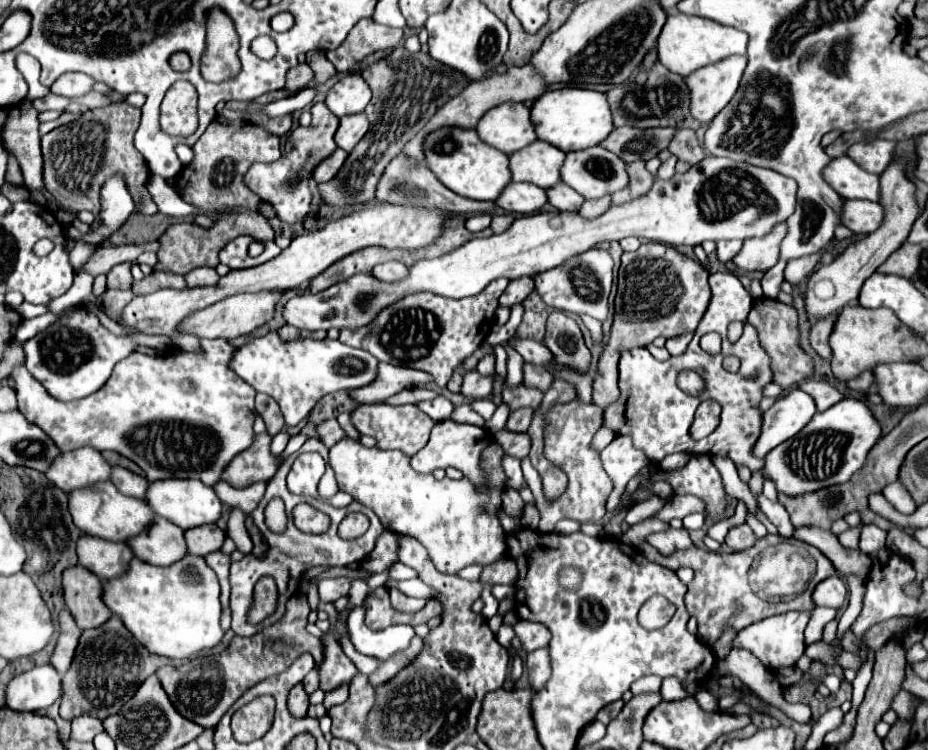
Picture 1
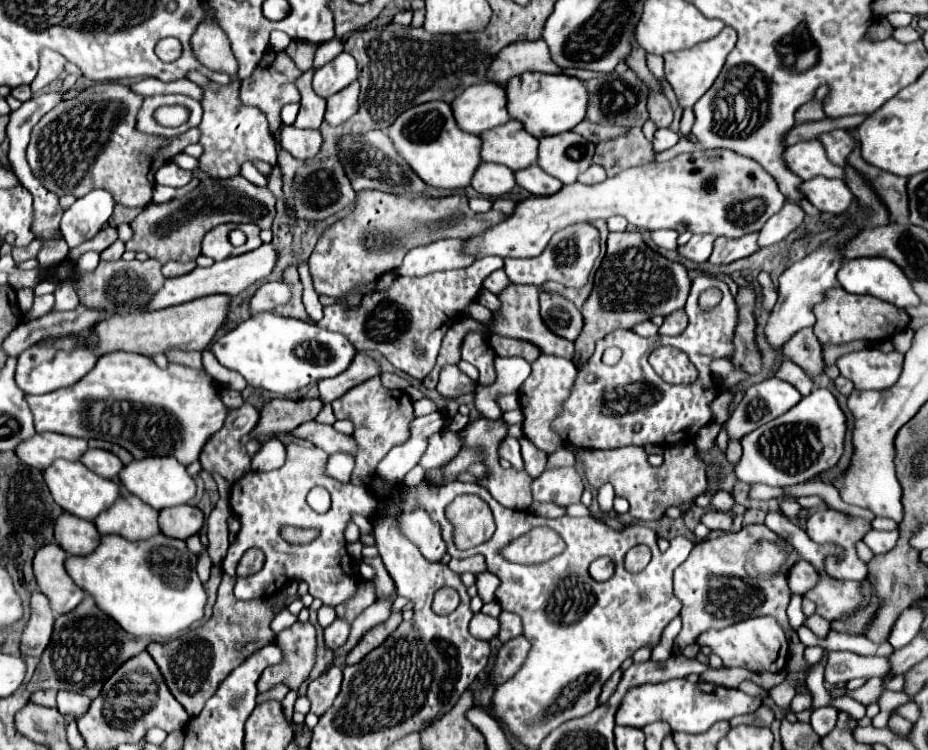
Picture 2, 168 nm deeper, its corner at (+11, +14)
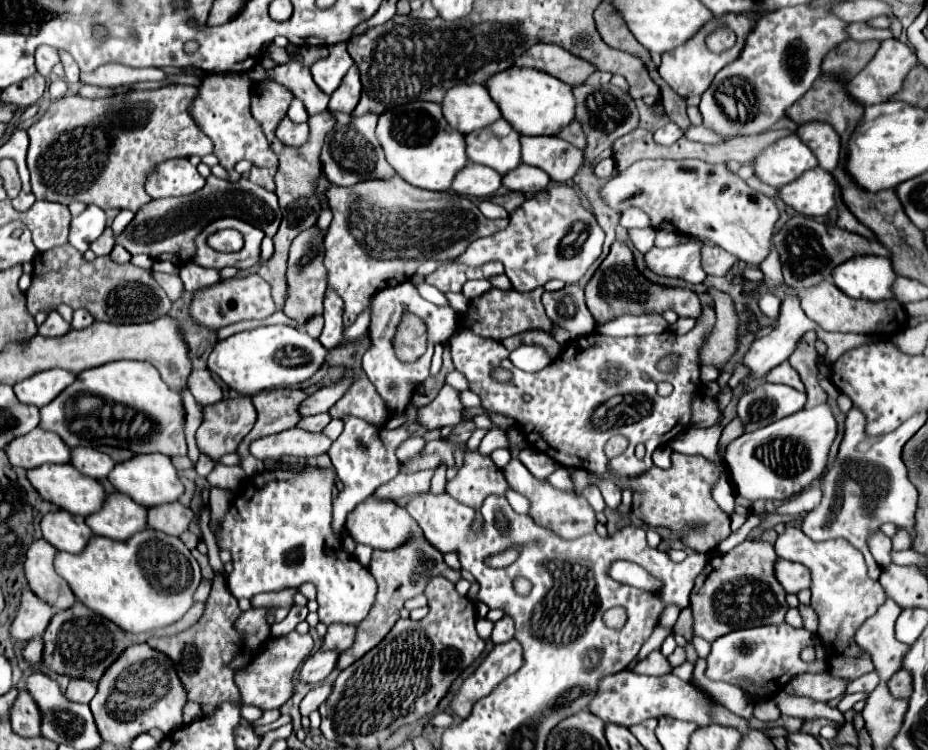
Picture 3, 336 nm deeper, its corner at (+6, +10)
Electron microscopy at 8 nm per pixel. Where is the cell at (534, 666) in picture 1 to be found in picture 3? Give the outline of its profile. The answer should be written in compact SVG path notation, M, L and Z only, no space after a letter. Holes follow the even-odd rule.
M513 639L501 645L495 645L487 657L481 661L477 671L473 671L461 685L461 689L451 699L451 709L457 717L467 718L477 699L491 693L505 677L513 675L523 663L521 645Z

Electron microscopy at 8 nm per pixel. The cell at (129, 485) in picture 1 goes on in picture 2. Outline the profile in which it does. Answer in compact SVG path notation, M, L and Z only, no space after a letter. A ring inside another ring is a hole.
M88 449L84 453L82 463L104 479L116 479L118 473L124 469L122 461L114 453L104 451L104 449Z

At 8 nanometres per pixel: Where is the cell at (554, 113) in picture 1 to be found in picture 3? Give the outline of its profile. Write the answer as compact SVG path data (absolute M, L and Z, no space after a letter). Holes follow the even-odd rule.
M509 67L489 77L485 81L485 89L501 109L503 119L507 119L521 135L557 135L565 125L569 125L569 121L573 121L573 87L549 73Z

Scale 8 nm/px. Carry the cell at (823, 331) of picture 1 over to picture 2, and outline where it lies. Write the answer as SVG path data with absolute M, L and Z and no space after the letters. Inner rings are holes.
M806 327L800 333L794 333L792 339L784 345L784 355L792 359L796 365L800 365L810 377L822 373L824 369L822 345L816 339L812 327Z

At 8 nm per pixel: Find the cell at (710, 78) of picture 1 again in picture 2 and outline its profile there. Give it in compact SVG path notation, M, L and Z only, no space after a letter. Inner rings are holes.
M724 27L724 31L708 41L702 41L700 45L694 45L692 49L680 51L680 53L666 53L664 55L664 73L666 73L666 81L672 85L676 97L678 97L678 105L682 109L694 107L694 103L712 87L712 83L716 81L716 77L720 75L728 53L736 47L736 33L732 27Z

